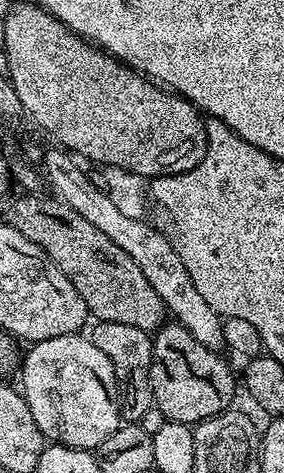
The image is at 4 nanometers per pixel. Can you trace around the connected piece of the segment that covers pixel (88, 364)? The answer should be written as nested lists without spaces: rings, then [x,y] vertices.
[[[81,333],[57,336],[32,344],[21,363],[19,390],[31,409],[31,417],[35,417],[35,425],[39,425],[46,440],[62,447],[93,451],[122,426],[123,420],[117,404],[117,382],[111,369],[111,361],[107,361],[107,357],[103,357],[103,353],[95,349],[92,338],[85,336],[84,339],[83,336]]]

